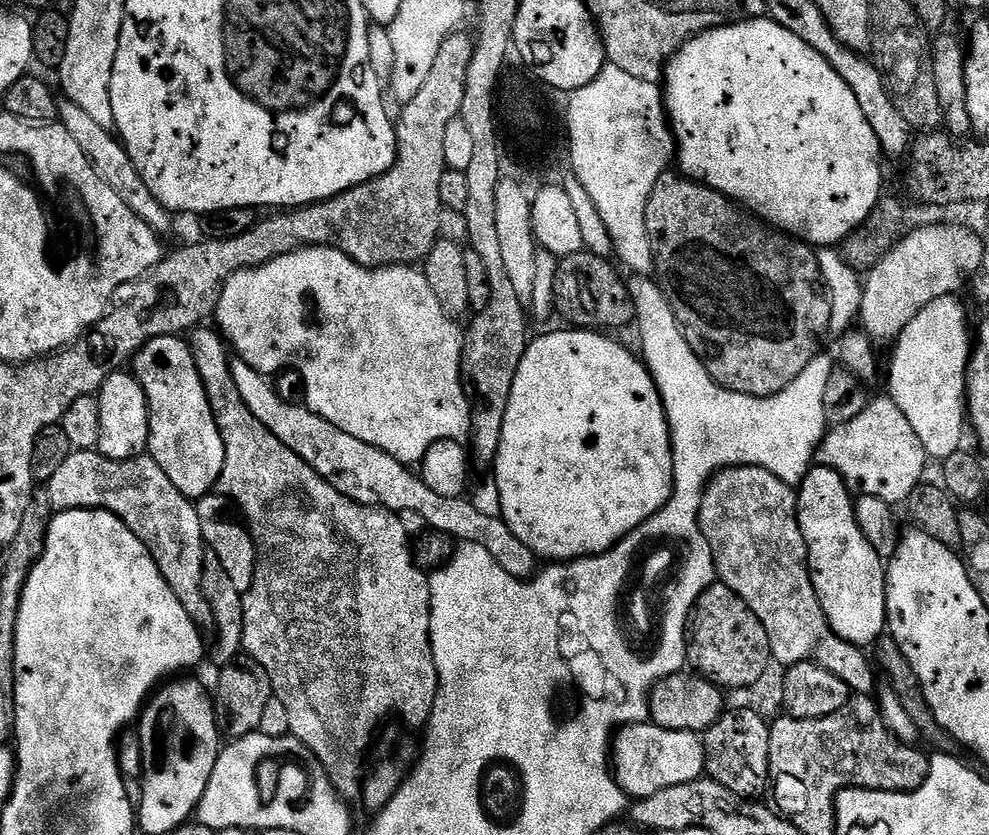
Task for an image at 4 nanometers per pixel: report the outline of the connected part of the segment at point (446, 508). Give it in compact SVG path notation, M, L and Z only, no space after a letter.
M242 359L232 360L232 377L234 386L238 386L238 394L242 402L246 402L246 410L278 438L302 462L306 462L319 474L324 481L338 494L350 498L359 504L365 504L371 508L387 508L389 511L399 514L402 510L415 510L422 518L426 518L429 528L442 530L450 534L457 542L482 546L510 574L519 580L530 580L538 571L538 557L532 553L526 542L521 542L514 535L514 530L499 515L491 516L480 508L475 508L464 496L454 498L442 498L442 494L434 494L430 486L421 480L419 475L409 465L398 462L398 458L390 458L382 450L362 442L359 438L353 438L346 434L346 430L338 430L334 422L326 422L318 414L314 414L303 403L287 404L278 393L272 389L272 384L267 375L254 370Z

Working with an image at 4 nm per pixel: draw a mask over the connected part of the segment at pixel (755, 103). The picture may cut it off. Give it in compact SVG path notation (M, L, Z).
M761 18L758 20L742 20L738 24L725 24L722 28L710 28L701 32L699 36L682 45L675 56L668 61L666 69L666 107L668 118L672 126L672 135L676 137L678 149L679 171L687 179L695 180L698 184L705 184L708 188L718 190L723 196L736 201L737 204L751 210L761 220L774 228L789 234L802 234L808 242L827 242L832 246L843 245L848 237L874 210L882 195L880 187L884 184L884 172L880 169L882 153L880 143L870 130L870 122L866 122L866 114L862 114L862 106L858 106L858 98L854 98L854 90L838 78L838 70L818 54L818 50L810 50L798 34L790 34L774 19Z

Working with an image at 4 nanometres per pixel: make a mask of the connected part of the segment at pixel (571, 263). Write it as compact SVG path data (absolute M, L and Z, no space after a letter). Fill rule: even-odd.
M583 250L563 257L554 278L555 315L569 320L569 325L580 330L612 330L624 328L636 319L635 302L631 298L625 277L616 273L611 259Z

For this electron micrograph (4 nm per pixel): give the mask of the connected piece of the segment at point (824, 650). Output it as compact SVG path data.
M749 464L717 472L704 491L700 528L710 542L719 583L730 586L730 590L734 590L734 594L738 594L742 602L746 602L746 606L758 614L758 622L762 622L766 638L770 638L770 650L775 663L783 666L802 662L817 664L830 670L830 674L838 674L838 678L842 678L848 689L856 694L868 694L873 691L872 687L877 687L876 676L872 673L873 661L869 657L868 661L859 647L844 641L834 632L819 604L808 568L808 545L799 528L797 489L793 485L782 482L782 478L770 474L770 470Z

